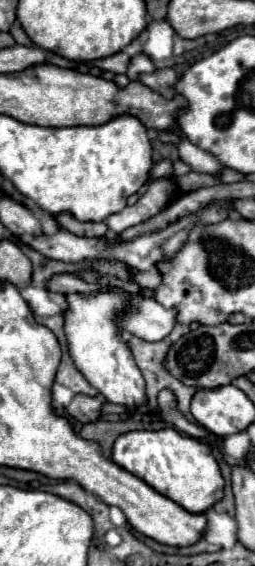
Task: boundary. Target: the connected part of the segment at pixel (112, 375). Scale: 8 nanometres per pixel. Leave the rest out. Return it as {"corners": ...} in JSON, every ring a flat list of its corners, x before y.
{"corners":[[101,293,101,295,67,295,69,309,65,311,65,333,69,341,69,353,77,365,77,369,85,375,85,379,105,395,109,403,123,405,127,409,135,409,135,403,145,403,145,379,135,365,135,359,127,347,119,339,117,327,113,323,113,311,125,303,117,293]]}

